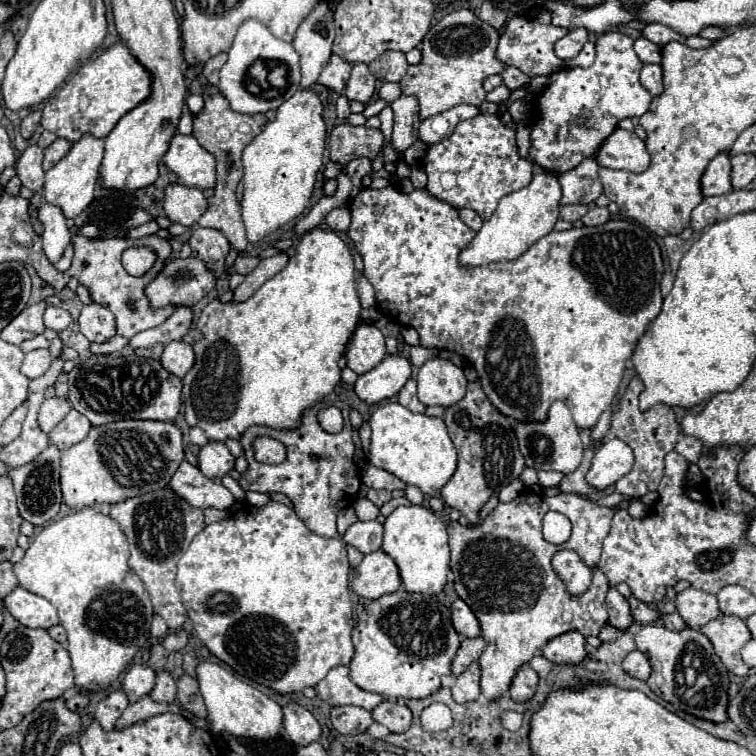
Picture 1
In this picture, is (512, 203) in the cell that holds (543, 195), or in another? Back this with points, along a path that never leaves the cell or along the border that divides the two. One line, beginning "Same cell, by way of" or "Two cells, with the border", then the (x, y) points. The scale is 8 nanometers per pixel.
Same cell, by way of (528, 205)

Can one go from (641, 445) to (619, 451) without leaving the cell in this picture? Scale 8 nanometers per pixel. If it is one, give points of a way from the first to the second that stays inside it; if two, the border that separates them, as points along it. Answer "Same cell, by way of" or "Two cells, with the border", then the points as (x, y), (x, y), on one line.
Two cells, with the border (611, 436), (626, 442), (634, 454), (632, 470), (614, 486)

